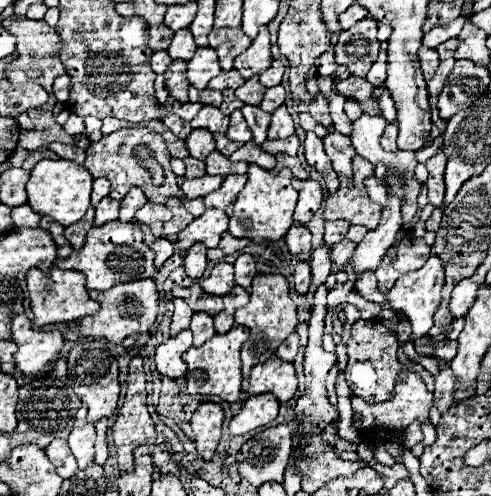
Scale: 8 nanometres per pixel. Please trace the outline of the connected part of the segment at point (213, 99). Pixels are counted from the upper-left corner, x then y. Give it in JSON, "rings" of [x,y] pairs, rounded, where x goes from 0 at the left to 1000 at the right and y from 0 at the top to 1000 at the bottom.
{"rings":[[[387,175],[387,204],[403,204],[403,208],[415,208],[415,212],[448,212],[452,208],[452,188],[448,183],[436,183],[428,175],[420,179],[399,179],[399,175]]]}

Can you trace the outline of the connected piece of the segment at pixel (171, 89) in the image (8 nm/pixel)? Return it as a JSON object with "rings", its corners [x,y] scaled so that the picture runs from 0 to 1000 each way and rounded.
{"rings":[[[354,119],[342,135],[342,143],[334,147],[334,167],[338,167],[338,179],[342,188],[367,204],[367,208],[379,208],[383,204],[383,159],[379,159],[379,123],[367,123],[367,119]]]}

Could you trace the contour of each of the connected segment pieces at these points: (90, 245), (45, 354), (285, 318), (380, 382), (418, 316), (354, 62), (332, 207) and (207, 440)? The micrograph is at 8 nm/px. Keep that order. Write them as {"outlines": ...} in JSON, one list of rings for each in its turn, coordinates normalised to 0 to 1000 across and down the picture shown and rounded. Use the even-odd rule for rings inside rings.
{"outlines":[[[[224,446],[204,458],[187,458],[175,474],[175,490],[163,506],[151,506],[134,522],[114,522],[118,542],[155,542],[175,554],[175,583],[216,587],[240,571],[265,571],[277,563],[314,558],[314,506],[293,490],[293,474],[277,450]]],[[[53,635],[24,639],[24,688],[37,696],[33,740],[49,756],[102,748],[130,700],[130,675],[122,667],[69,663]]],[[[521,554],[509,583],[509,607],[477,631],[485,655],[501,655],[509,663],[509,679],[493,696],[493,788],[505,784],[505,752],[521,732],[538,732],[542,724],[558,720],[562,700],[603,663],[603,615],[591,603],[587,563],[578,554]]],[[[729,643],[717,655],[717,683],[709,688],[705,764],[709,764],[709,776],[713,776],[713,784],[717,784],[721,796],[733,796],[745,808],[782,808],[782,804],[792,804],[794,796],[798,796],[807,752],[825,744],[855,752],[859,764],[864,764],[864,772],[872,776],[872,788],[884,788],[884,764],[880,764],[880,756],[851,732],[839,732],[839,736],[815,732],[811,716],[807,716],[807,704],[811,704],[807,696],[811,696],[807,679],[778,651],[770,651],[766,643],[754,643],[754,647]]],[[[876,514],[872,526],[851,546],[835,546],[835,550],[819,554],[802,571],[802,579],[786,591],[786,603],[794,607],[798,623],[819,627],[831,639],[831,647],[839,651],[839,683],[868,675],[876,667],[876,659],[884,655],[880,635],[884,635],[888,619],[896,615],[900,575],[904,575],[904,534],[900,534],[892,514]]],[[[754,34],[692,67],[684,87],[684,127],[701,131],[717,151],[745,155],[770,111],[766,79],[770,46]]],[[[725,313],[721,317],[721,361],[713,365],[705,357],[692,357],[692,381],[680,393],[664,397],[660,442],[664,446],[699,442],[721,454],[766,462],[778,417],[749,401],[741,373],[737,373],[737,365],[758,349],[762,349],[758,333],[745,321]]],[[[432,808],[407,813],[407,821],[391,837],[387,857],[395,869],[395,893],[415,925],[432,925],[444,901],[454,847],[456,835],[448,813]]]]}

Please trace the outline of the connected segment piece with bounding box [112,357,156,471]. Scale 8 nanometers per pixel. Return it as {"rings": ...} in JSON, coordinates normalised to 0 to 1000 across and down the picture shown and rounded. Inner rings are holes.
{"rings":[[[273,720],[265,728],[257,804],[253,804],[253,817],[244,821],[244,833],[228,861],[228,877],[232,877],[232,897],[240,909],[240,938],[248,950],[269,950],[269,942],[273,942],[269,913],[277,901],[285,901],[285,897],[314,901],[318,897],[318,865],[314,865],[314,849],[305,845],[301,817],[297,817],[297,764],[293,764],[293,748],[289,748],[289,720]]]}

